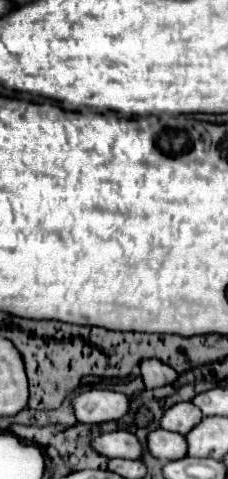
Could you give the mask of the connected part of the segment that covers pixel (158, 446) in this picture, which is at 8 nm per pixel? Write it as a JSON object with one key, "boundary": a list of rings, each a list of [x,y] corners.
{"boundary":[[[157,428],[147,434],[147,452],[161,462],[179,460],[187,454],[187,444],[183,444],[183,434]]]}

